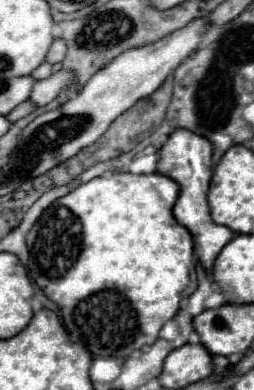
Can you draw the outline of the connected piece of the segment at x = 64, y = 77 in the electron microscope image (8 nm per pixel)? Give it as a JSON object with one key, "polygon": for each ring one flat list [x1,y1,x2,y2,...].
{"polygon":[[58,71,58,73,52,73,48,79,34,83,32,93,30,93,30,101,36,103,38,107,48,105,52,99,58,97,60,89,70,81,70,77,72,77,72,73,68,73,68,71]]}

